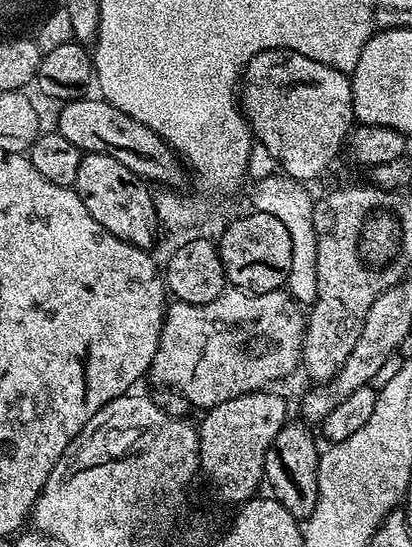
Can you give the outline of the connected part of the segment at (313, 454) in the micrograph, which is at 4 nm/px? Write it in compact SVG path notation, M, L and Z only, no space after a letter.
M288 421L282 426L280 433L276 433L266 454L264 472L268 487L270 483L269 494L276 501L280 501L280 505L284 505L284 509L288 509L288 513L292 513L292 517L299 521L305 521L312 513L312 509L316 509L320 458L320 446L318 447L313 433L309 431L311 428L305 422L302 423Z

